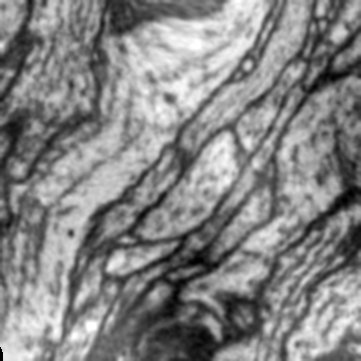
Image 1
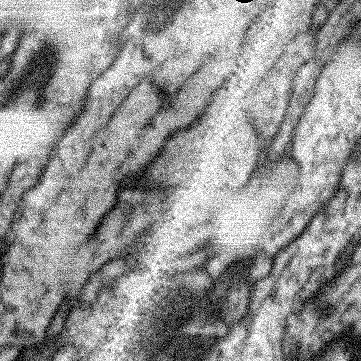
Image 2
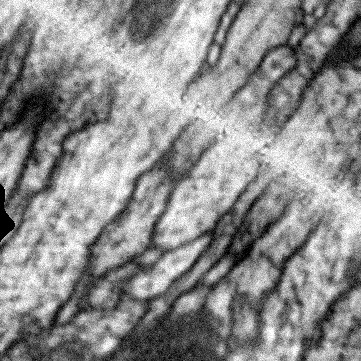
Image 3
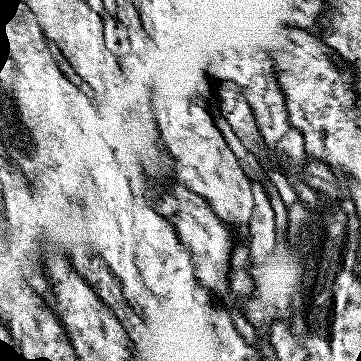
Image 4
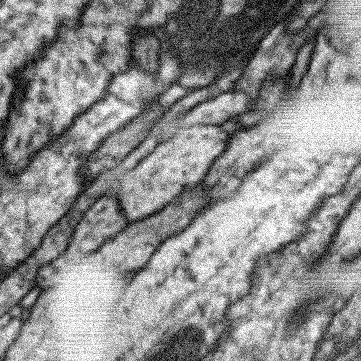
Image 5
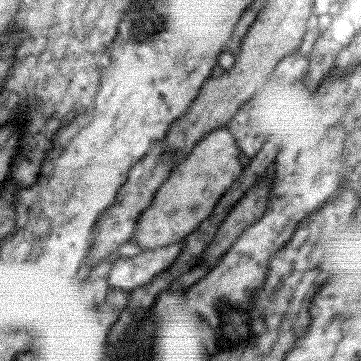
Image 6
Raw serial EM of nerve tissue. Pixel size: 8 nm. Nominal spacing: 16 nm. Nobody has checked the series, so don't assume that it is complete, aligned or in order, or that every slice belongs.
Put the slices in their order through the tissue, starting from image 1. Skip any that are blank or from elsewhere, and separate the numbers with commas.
1, 6, 3, 5, 4, 2

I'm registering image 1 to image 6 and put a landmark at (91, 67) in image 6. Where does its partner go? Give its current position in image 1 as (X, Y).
(87, 66)

